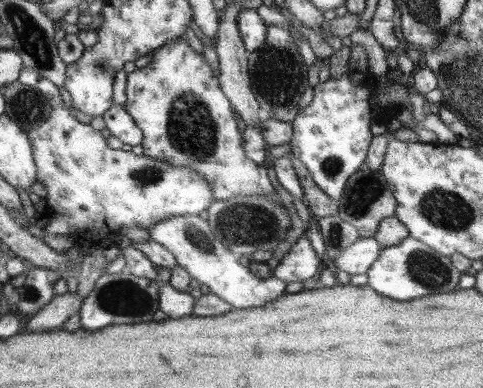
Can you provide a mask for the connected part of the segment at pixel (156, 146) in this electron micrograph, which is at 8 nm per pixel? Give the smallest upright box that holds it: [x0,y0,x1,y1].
[124,37,283,207]

